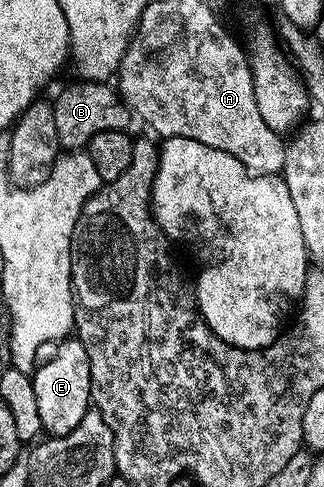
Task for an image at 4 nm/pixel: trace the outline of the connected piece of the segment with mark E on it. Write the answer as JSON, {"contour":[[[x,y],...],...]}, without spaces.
{"contour":[[[65,338],[52,350],[52,357],[49,360],[41,359],[31,373],[40,427],[49,437],[70,434],[70,430],[74,430],[74,426],[86,418],[92,404],[90,358],[86,358],[86,346],[82,346],[79,338]]]}

